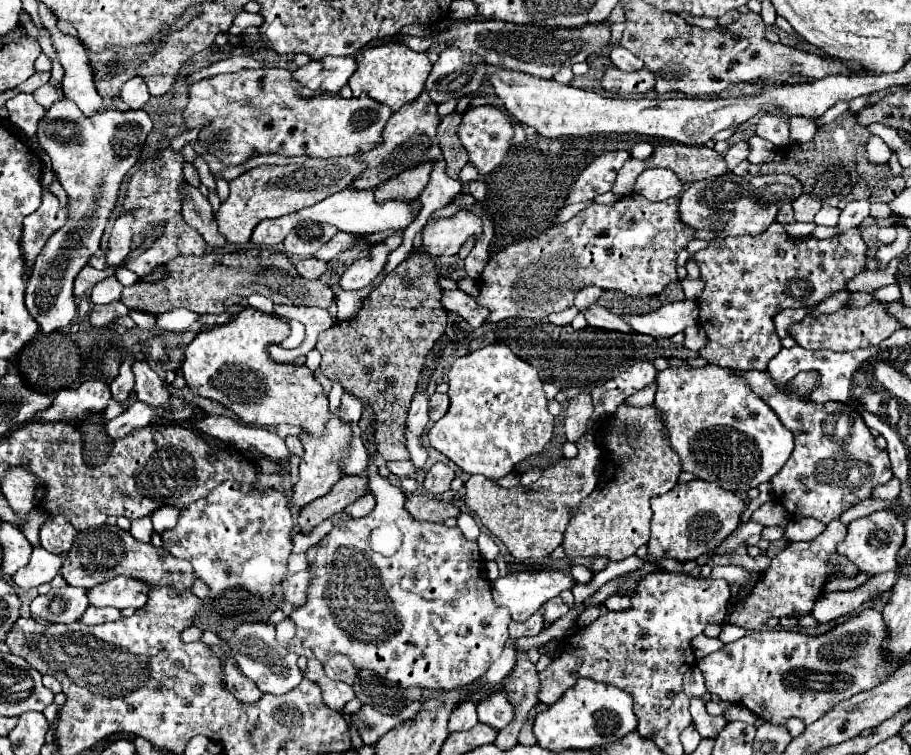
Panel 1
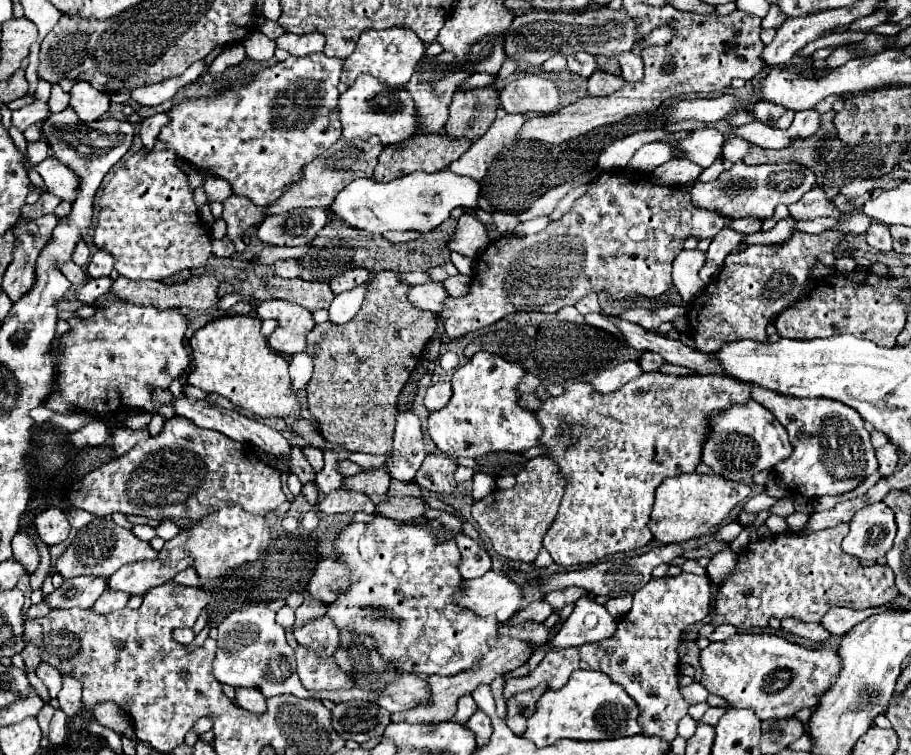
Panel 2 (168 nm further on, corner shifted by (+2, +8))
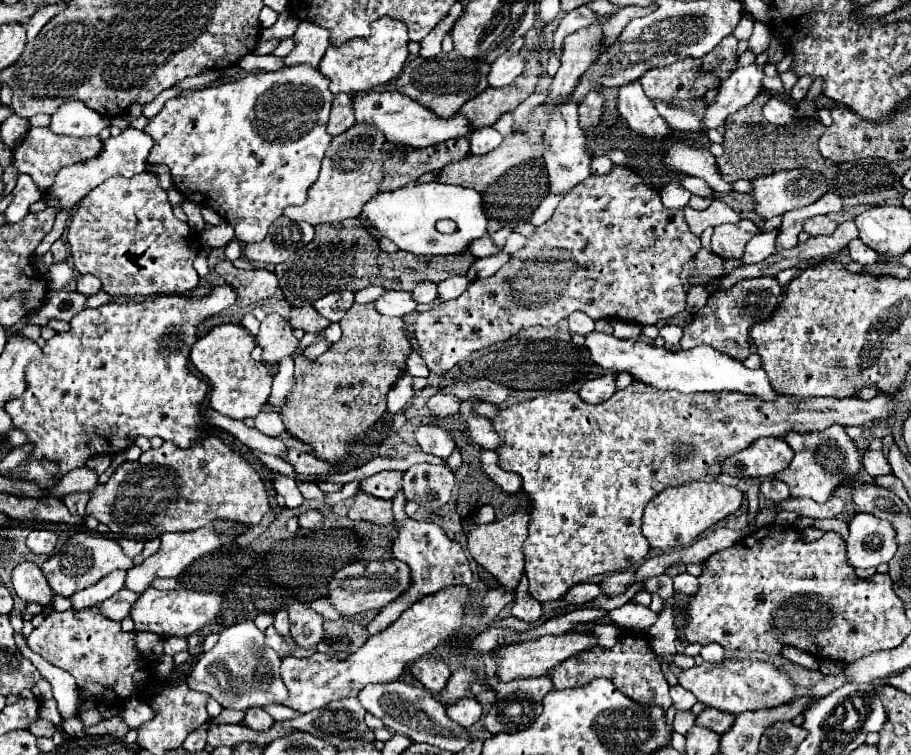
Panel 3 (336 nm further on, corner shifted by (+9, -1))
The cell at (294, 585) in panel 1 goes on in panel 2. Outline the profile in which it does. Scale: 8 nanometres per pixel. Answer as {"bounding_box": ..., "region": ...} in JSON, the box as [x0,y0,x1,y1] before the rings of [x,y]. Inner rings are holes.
{"bounding_box":[307,560,349,604],"region":[[[319,560],[311,580],[307,582],[307,594],[323,604],[331,604],[337,592],[349,586],[349,570],[337,560]]]}

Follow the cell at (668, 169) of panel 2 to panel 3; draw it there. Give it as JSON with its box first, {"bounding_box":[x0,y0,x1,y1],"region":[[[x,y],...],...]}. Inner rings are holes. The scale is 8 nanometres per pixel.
{"bounding_box":[682,177,716,199],"region":[[[686,177],[682,179],[682,187],[686,187],[692,195],[700,195],[700,197],[712,197],[716,199],[716,193],[708,187],[708,183],[704,179],[698,179],[698,177]]]}

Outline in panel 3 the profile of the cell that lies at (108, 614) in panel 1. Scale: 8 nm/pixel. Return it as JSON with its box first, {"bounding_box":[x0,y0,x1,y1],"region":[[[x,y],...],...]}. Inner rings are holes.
{"bounding_box":[100,589,140,621],"region":[[[122,589],[114,597],[110,597],[110,599],[104,601],[100,605],[100,611],[108,619],[112,619],[112,621],[122,621],[124,617],[128,617],[128,613],[130,613],[130,609],[132,609],[132,605],[136,603],[138,597],[140,595],[134,593],[134,591],[130,591],[130,589]]]}

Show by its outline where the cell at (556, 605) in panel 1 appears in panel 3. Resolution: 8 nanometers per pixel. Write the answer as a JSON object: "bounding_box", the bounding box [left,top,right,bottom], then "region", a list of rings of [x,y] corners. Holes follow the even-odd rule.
{"bounding_box":[564,583,602,605],"region":[[[582,583],[582,585],[574,585],[574,589],[570,589],[564,601],[568,605],[584,605],[588,601],[594,601],[600,595],[602,595],[602,589],[598,583]]]}

